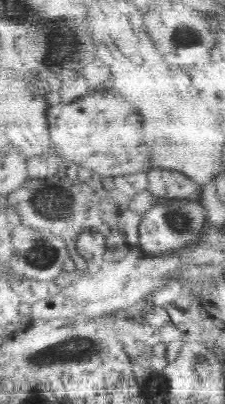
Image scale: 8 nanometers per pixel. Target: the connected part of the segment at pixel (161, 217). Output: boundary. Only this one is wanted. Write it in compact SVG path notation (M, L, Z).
M171 202L159 203L143 218L140 243L135 249L137 254L145 256L163 256L180 253L195 245L209 226L208 219L200 203Z

